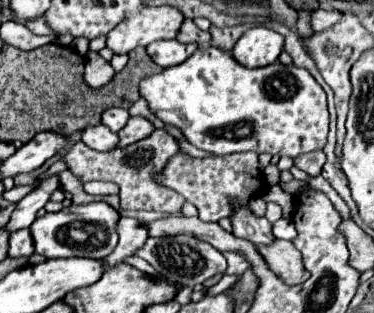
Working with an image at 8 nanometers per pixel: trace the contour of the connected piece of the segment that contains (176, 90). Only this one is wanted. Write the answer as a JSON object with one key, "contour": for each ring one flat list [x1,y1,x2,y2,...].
{"contour":[[208,46,208,48,198,48,180,66,166,68,160,74,152,74,140,80,138,92,146,100,148,110,156,118,160,118,168,126,178,128,190,144,214,156,252,150,258,154,268,152,268,154,296,158,298,154,320,150,326,144,328,122,330,122,326,108,326,92,304,68,282,66,280,62,274,62,272,66,248,70,240,66,232,58,232,54]]}

